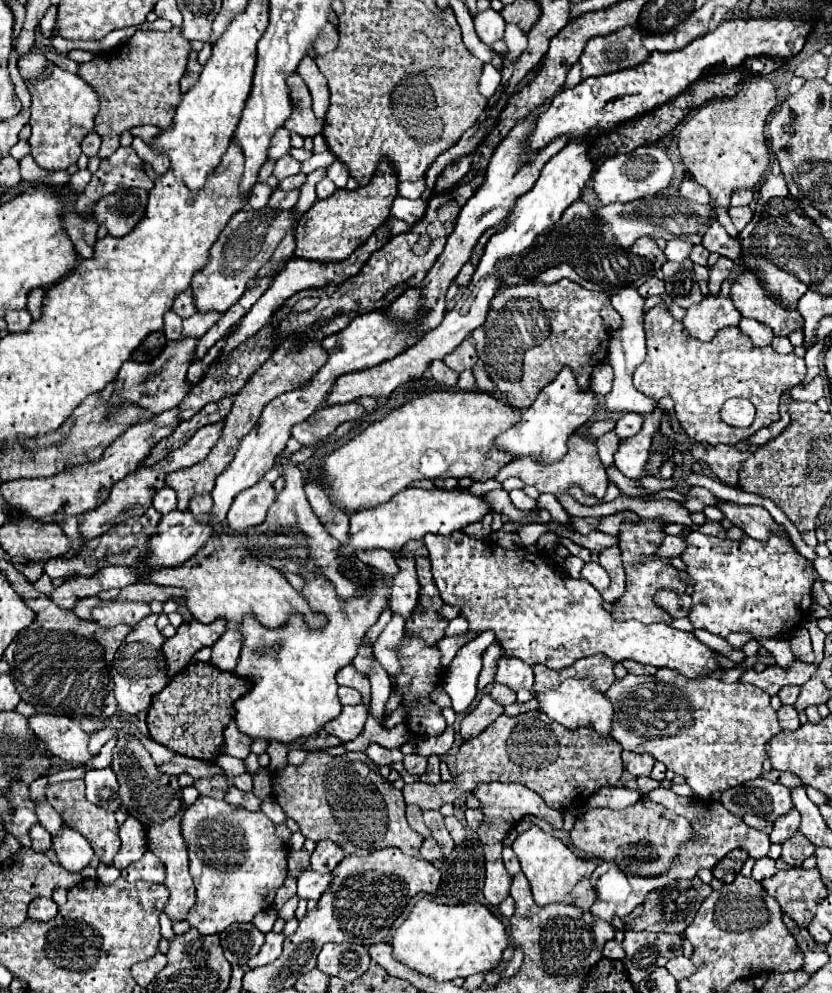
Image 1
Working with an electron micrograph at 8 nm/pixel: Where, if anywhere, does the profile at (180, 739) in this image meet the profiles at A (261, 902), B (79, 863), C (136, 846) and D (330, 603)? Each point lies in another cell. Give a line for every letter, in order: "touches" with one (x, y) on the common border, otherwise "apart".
A: apart
B: apart
C: apart
D: touches (242, 696)

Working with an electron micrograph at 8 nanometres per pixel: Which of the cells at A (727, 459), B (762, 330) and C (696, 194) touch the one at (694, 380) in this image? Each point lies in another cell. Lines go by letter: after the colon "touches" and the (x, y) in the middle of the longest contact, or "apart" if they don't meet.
A: touches (714, 444)
B: touches (750, 339)
C: apart

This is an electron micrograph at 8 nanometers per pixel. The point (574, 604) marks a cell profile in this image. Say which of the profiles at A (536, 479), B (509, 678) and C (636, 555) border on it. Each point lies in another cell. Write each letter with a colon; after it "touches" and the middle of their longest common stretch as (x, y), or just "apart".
A: apart
B: touches (519, 659)
C: touches (638, 619)

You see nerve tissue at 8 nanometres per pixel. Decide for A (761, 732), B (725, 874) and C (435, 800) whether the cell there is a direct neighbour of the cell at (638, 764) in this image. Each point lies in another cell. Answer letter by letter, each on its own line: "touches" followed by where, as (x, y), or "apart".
A: touches (641, 752)
B: apart
C: touches (621, 759)

